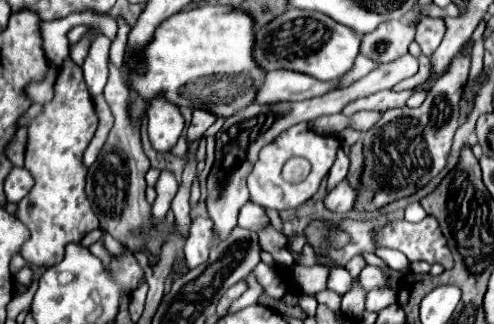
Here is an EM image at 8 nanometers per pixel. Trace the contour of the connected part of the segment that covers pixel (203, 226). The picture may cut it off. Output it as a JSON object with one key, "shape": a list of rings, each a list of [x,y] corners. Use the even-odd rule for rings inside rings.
{"shape":[[[196,217],[192,221],[190,235],[188,235],[188,241],[184,247],[186,263],[190,269],[194,269],[196,265],[200,265],[208,259],[210,239],[212,239],[212,221],[208,217]]]}

